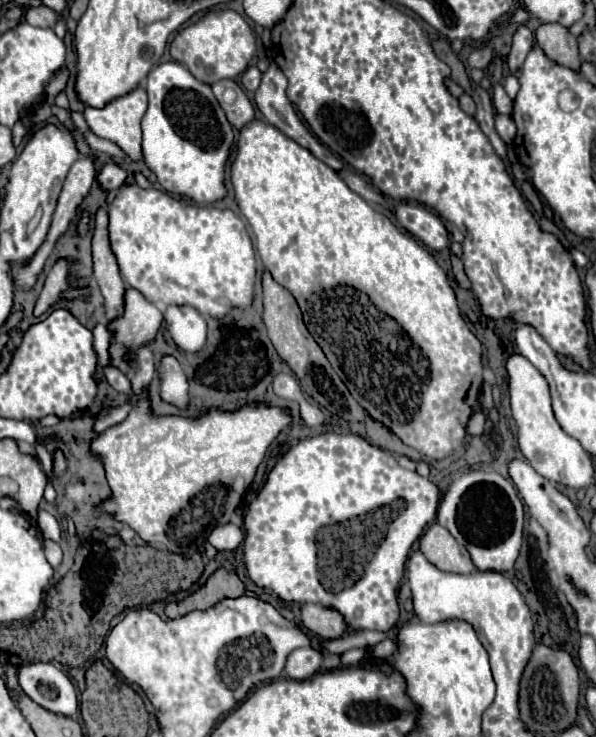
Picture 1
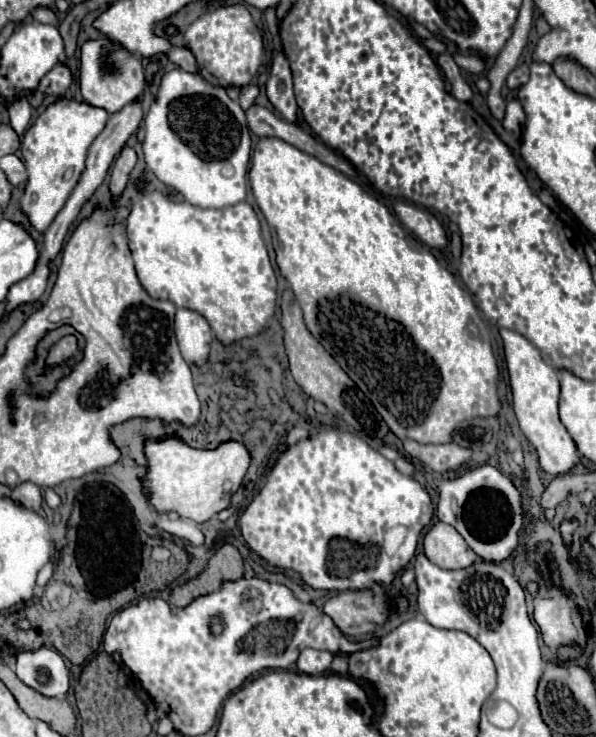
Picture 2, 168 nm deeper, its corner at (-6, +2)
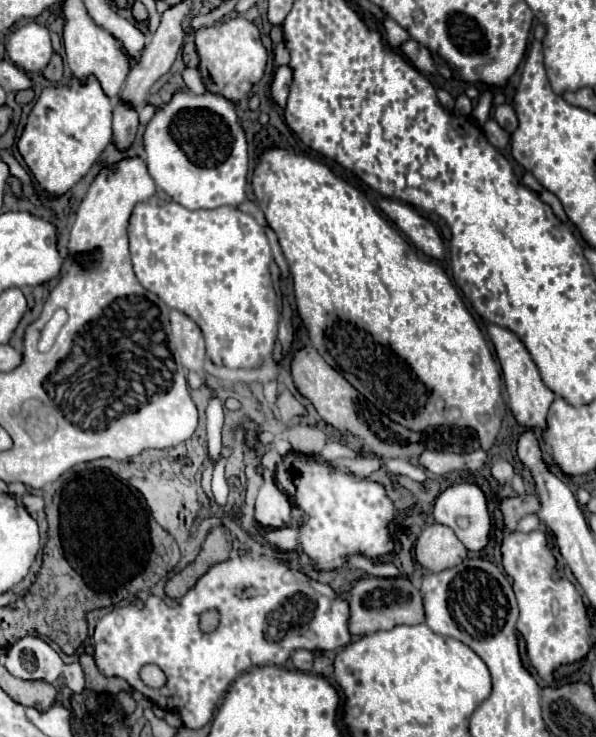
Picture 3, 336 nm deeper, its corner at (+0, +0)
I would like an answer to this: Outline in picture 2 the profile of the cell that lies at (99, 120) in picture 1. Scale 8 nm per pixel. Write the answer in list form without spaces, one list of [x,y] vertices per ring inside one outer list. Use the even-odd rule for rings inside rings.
[[[109,38],[87,40],[81,46],[79,88],[81,88],[85,102],[105,108],[109,114],[113,114],[143,94],[145,72],[143,72],[141,58],[129,52],[127,48],[121,48],[121,44],[117,44],[115,40],[109,40]]]

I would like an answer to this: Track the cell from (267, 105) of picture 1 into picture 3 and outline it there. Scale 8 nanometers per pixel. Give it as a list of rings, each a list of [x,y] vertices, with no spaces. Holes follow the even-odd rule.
[[[279,66],[275,70],[273,82],[271,82],[271,98],[283,108],[287,102],[287,92],[291,84],[291,68],[289,66]]]

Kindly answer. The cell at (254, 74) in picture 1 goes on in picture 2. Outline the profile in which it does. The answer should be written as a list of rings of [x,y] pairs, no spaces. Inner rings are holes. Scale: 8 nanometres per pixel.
[[[245,86],[243,90],[241,90],[241,94],[239,94],[239,104],[241,104],[241,108],[243,110],[247,110],[253,102],[255,102],[255,98],[257,98],[257,94],[259,94],[259,88],[257,86]]]

